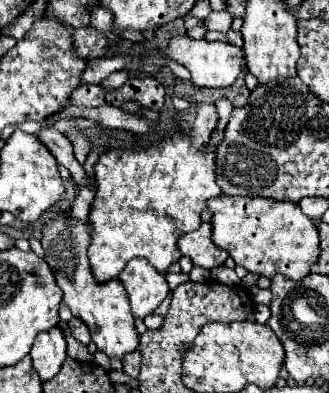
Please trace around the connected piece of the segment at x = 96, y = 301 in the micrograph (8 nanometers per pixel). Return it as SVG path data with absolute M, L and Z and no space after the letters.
M59 209L55 217L43 225L41 243L45 249L45 261L53 269L57 285L63 291L63 303L71 309L75 317L79 317L89 327L93 343L97 343L97 347L109 357L123 359L127 353L139 347L139 337L133 325L133 313L129 309L129 297L119 279L107 283L95 281L87 257L89 233L89 219L79 221L71 217L69 209Z

